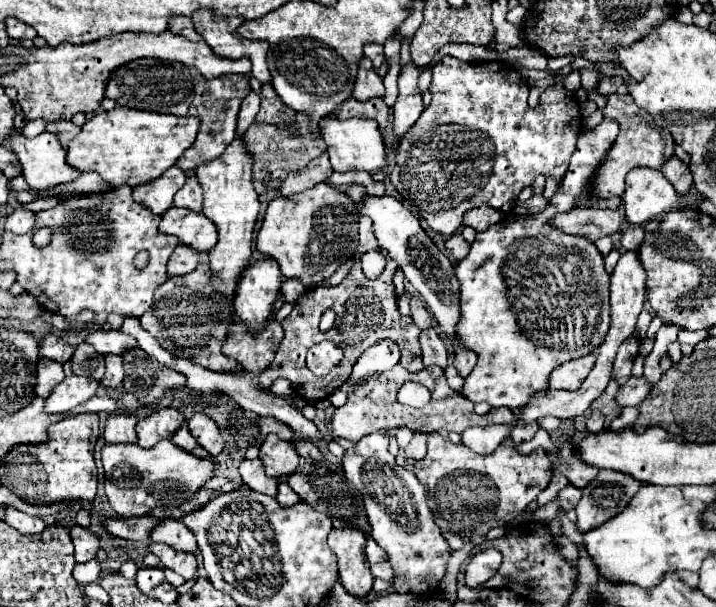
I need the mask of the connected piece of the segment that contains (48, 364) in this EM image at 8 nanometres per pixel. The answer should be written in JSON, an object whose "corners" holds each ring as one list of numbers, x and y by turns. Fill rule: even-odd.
{"corners":[[40,359,40,363,38,363,38,381,36,381,34,393,46,399,52,393,52,389,62,381,64,381,62,363,52,361,52,359]]}

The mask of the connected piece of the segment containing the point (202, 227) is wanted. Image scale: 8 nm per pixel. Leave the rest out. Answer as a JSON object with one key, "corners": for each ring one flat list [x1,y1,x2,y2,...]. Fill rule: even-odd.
{"corners":[[170,207,160,221,160,233,176,235,184,245,190,245,196,251,210,251,216,245,216,225,204,217,200,211,184,211]]}

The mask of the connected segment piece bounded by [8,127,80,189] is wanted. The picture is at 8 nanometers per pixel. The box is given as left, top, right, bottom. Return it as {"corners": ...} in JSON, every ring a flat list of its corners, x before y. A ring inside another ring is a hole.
{"corners":[[14,127,12,135,8,135,8,147,20,159,22,175,32,189,46,189,80,175,80,171,66,163,66,149,62,149,56,135,48,131,28,139]]}

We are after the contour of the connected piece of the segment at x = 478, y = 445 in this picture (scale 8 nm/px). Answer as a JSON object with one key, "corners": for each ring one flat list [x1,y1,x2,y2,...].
{"corners":[[488,425,488,427,470,427,462,433,462,443,476,453,492,453,506,437,510,437,512,427,508,425]]}

